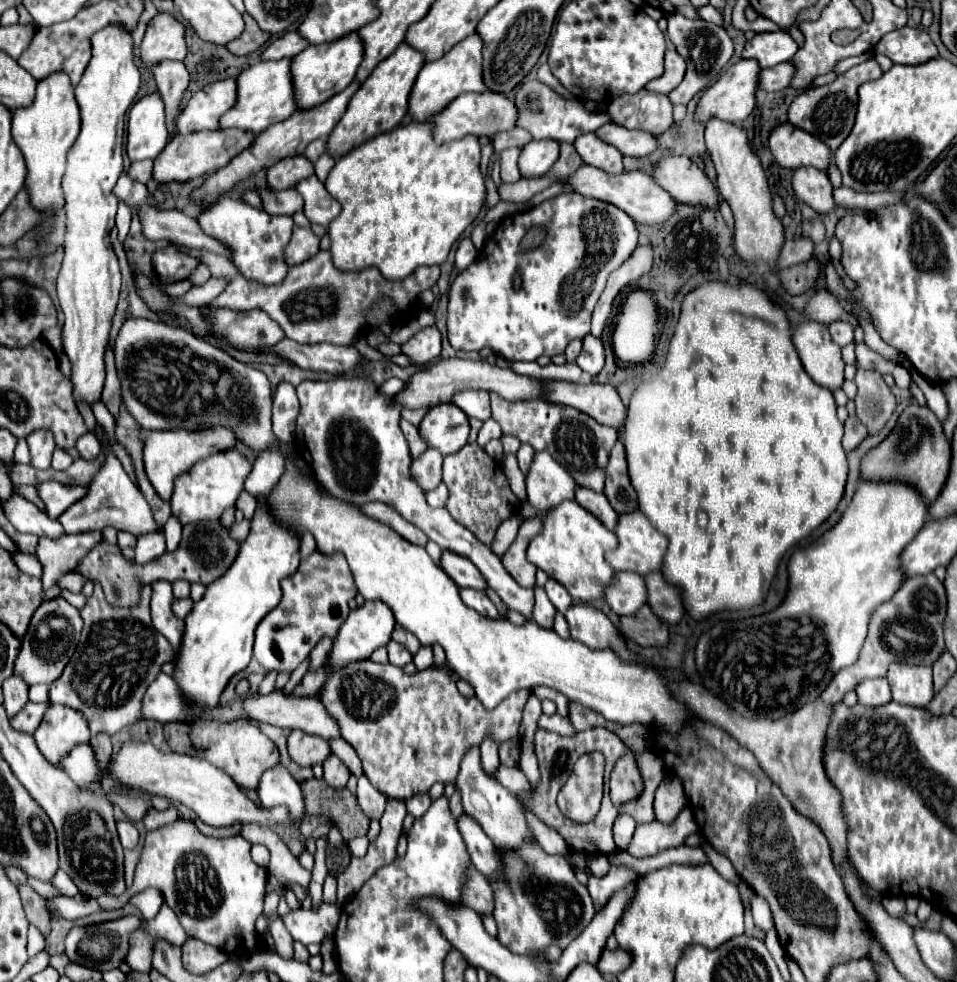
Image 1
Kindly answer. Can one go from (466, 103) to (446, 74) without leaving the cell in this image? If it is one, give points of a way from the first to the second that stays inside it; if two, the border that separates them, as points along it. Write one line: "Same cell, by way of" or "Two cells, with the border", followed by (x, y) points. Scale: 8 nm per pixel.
Two cells, with the border (426, 121), (429, 115), (437, 114), (440, 110), (443, 110), (460, 94), (482, 93), (487, 89)

